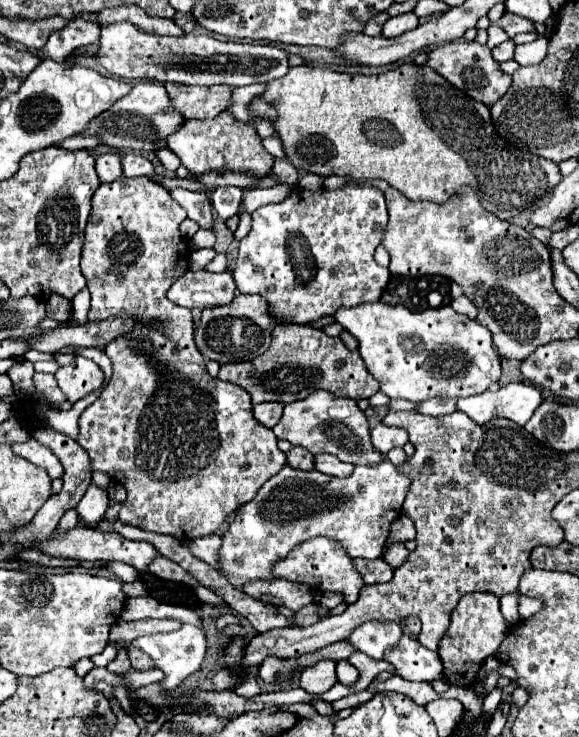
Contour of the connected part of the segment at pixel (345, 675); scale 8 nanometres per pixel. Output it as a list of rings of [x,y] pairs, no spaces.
[[[339,660],[339,662],[337,662],[337,678],[339,678],[341,684],[351,686],[351,684],[357,682],[359,672],[357,672],[357,668],[351,666],[347,660]]]

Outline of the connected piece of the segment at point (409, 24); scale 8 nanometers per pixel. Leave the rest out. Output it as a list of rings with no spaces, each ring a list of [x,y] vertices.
[[[413,12],[399,14],[399,16],[389,18],[389,22],[383,26],[383,36],[395,38],[395,36],[401,36],[401,34],[417,28],[417,26],[419,26],[419,18]]]

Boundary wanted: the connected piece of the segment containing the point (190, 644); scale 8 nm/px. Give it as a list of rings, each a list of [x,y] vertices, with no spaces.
[[[183,624],[181,630],[177,632],[169,632],[169,634],[149,634],[149,636],[141,636],[139,640],[135,640],[131,646],[141,648],[143,652],[147,652],[159,670],[165,672],[165,680],[161,680],[161,686],[165,690],[173,690],[177,688],[189,674],[197,672],[205,660],[205,634],[201,628],[191,626],[191,624]]]

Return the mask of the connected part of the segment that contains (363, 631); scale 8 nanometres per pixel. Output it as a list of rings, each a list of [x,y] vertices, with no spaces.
[[[367,622],[363,624],[359,630],[355,630],[347,640],[359,648],[359,652],[381,660],[383,652],[387,648],[391,648],[391,644],[395,644],[395,640],[399,640],[401,626],[397,622]]]

